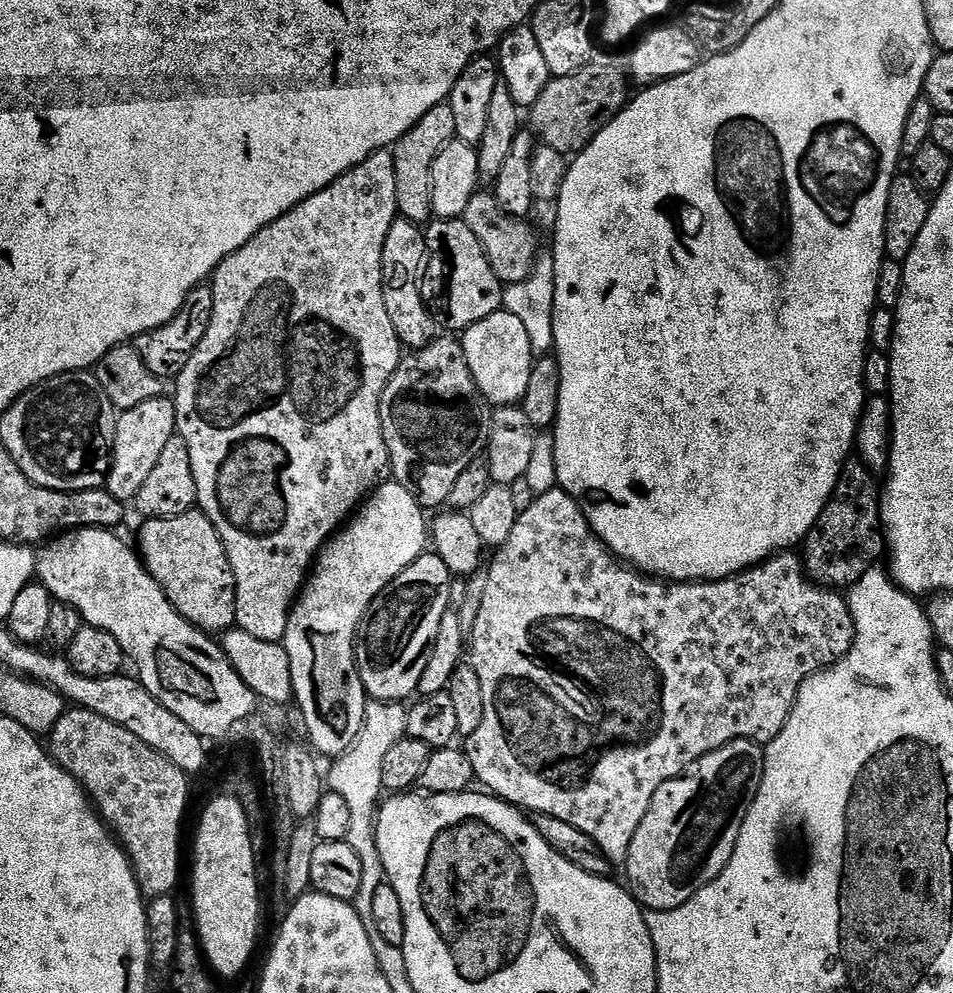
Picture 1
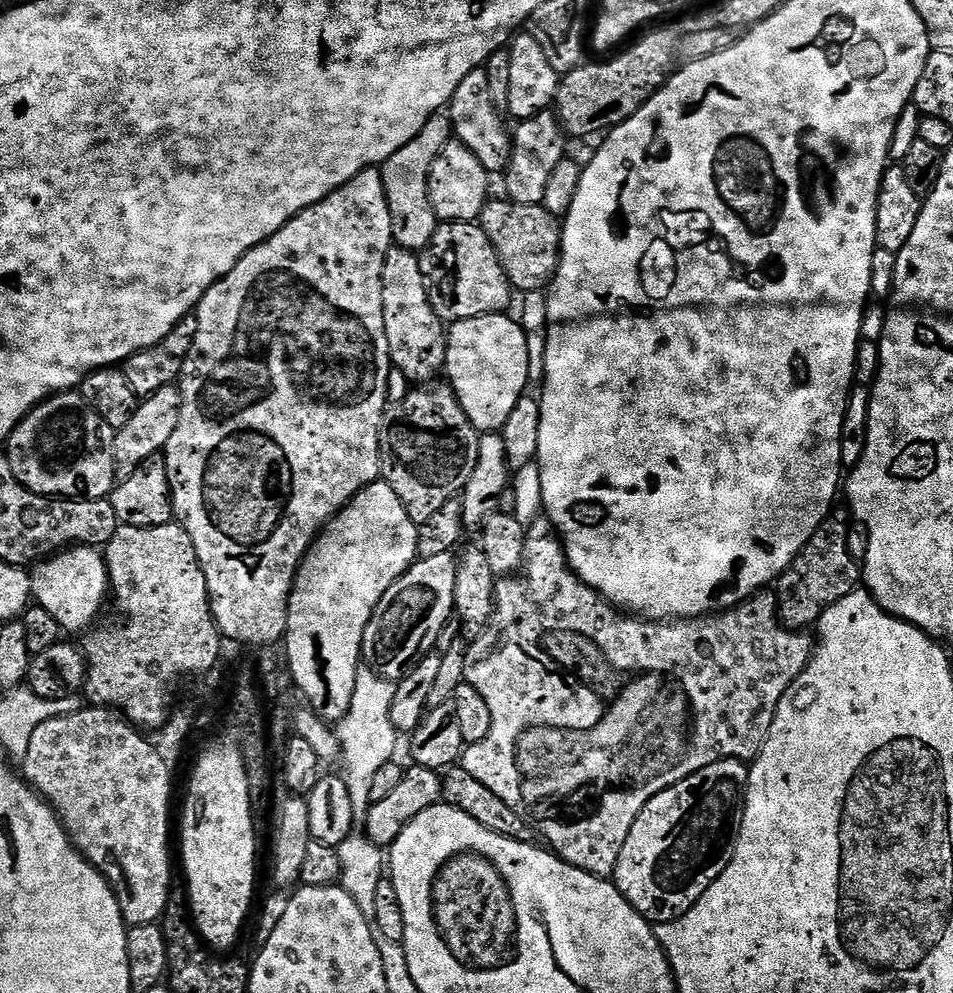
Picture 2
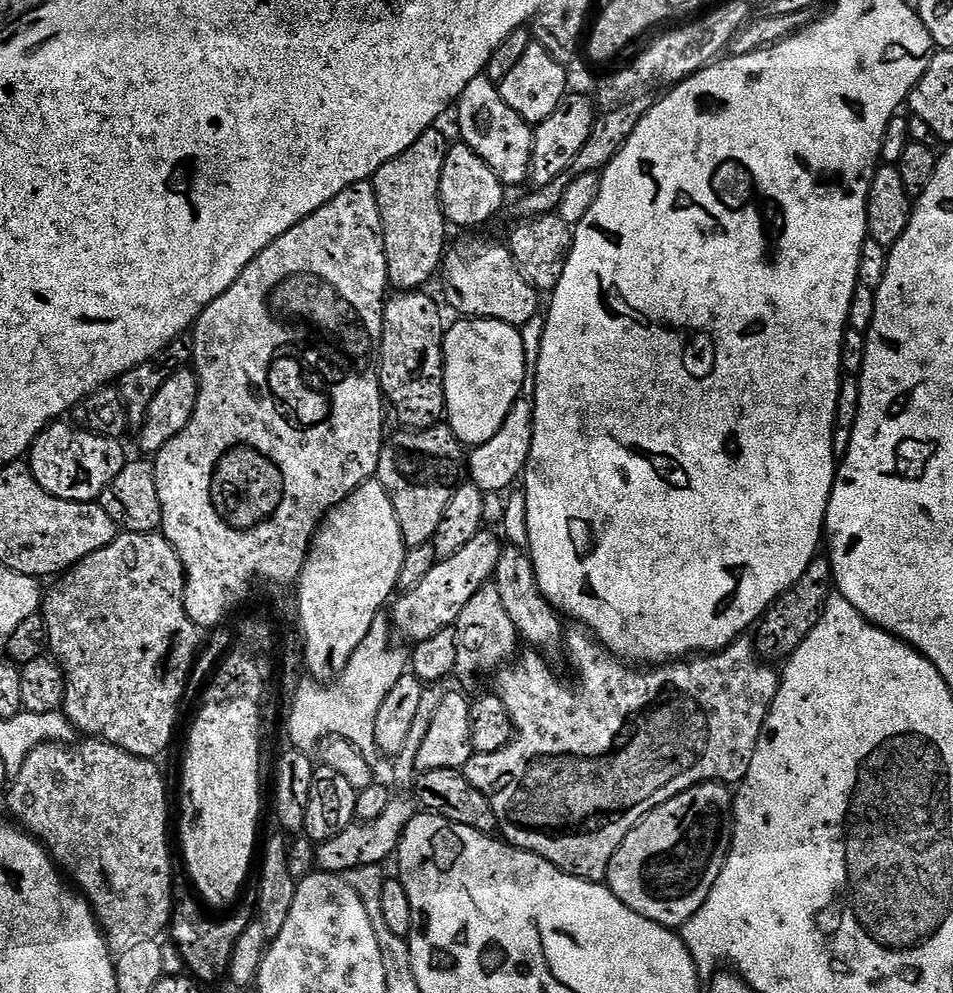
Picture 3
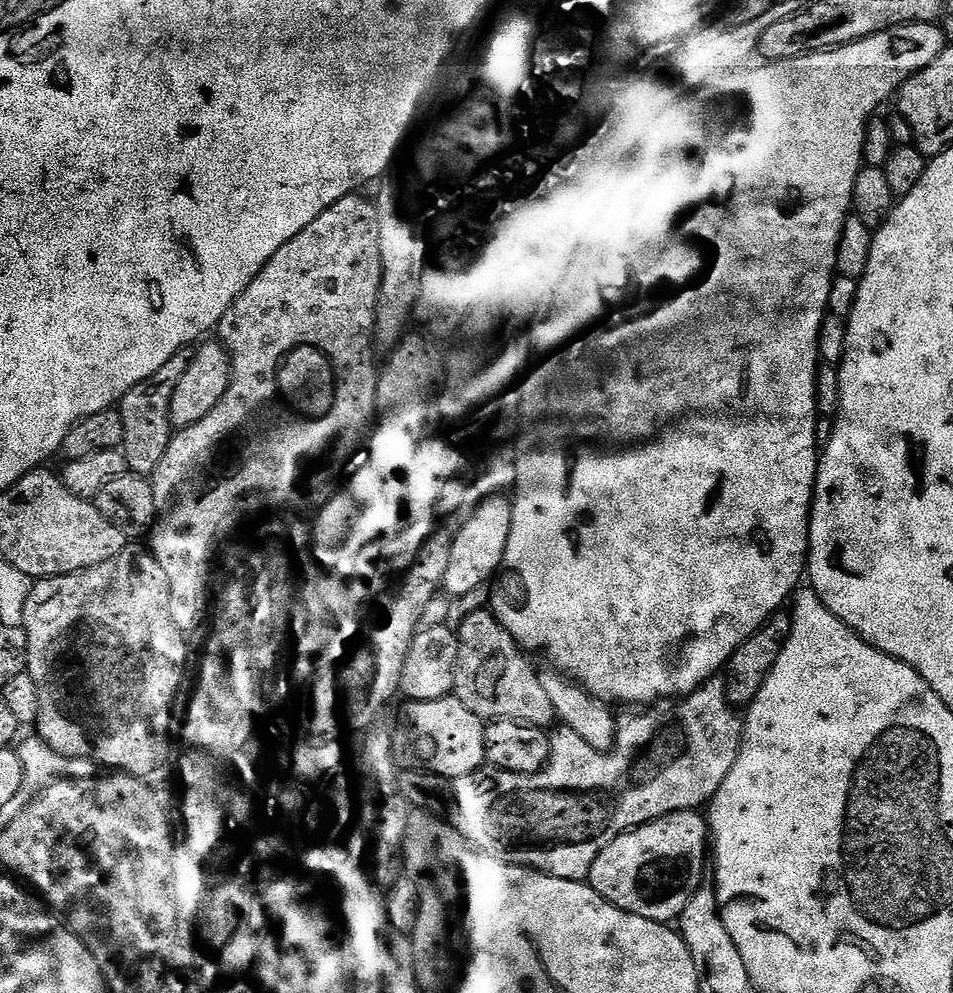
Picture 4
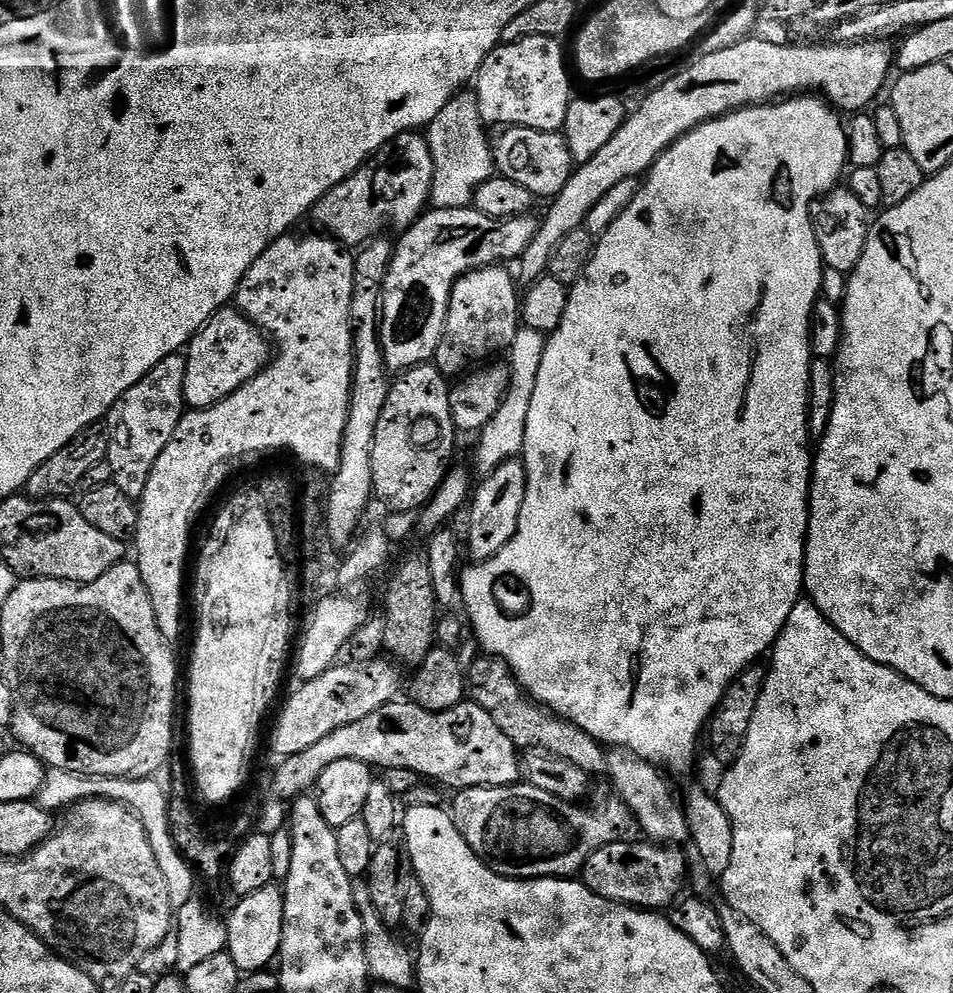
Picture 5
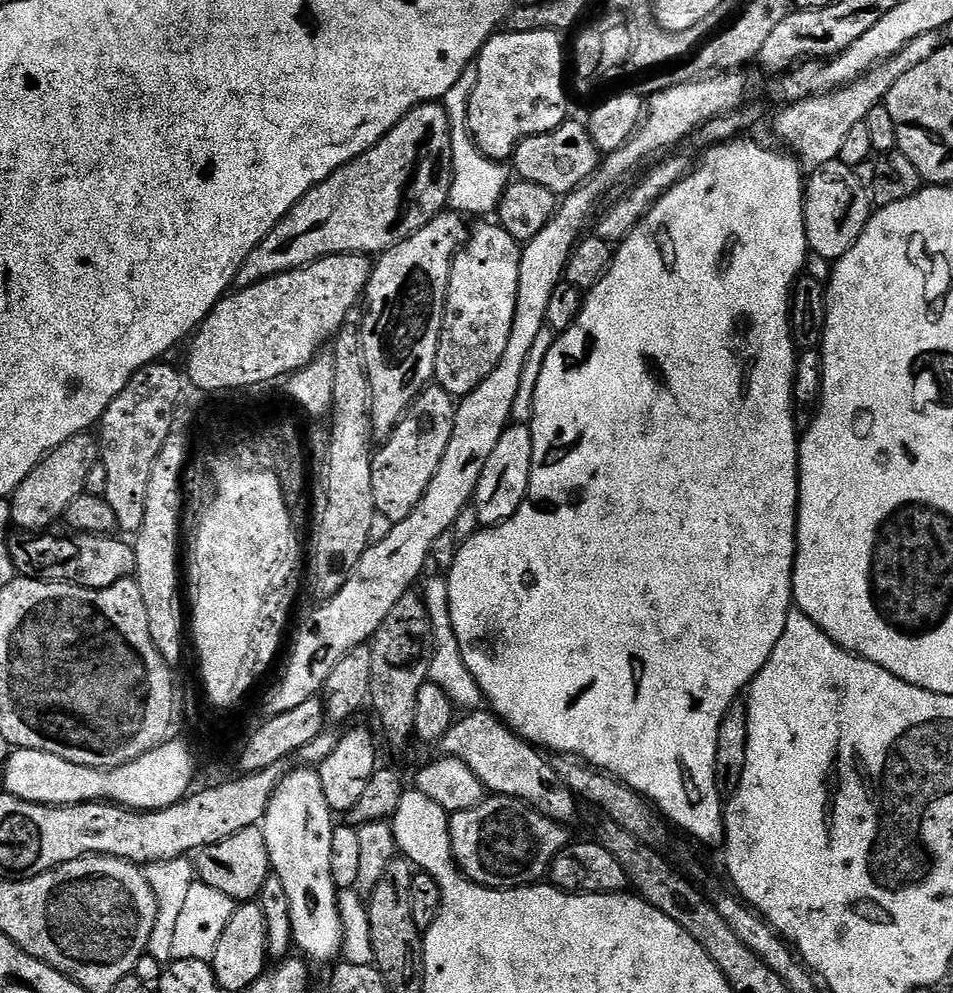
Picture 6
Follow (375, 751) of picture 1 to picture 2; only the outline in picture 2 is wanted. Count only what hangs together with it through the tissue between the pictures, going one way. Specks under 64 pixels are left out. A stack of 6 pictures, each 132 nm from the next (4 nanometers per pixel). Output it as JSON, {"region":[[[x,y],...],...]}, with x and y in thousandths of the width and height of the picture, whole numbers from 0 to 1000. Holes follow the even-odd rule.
{"region":[[[387,672],[377,674],[373,683],[371,699],[368,700],[368,714],[353,731],[357,747],[363,747],[369,759],[369,794],[386,794],[392,788],[392,780],[414,761],[419,738],[409,727],[409,707],[413,705],[416,689],[400,684]]]}

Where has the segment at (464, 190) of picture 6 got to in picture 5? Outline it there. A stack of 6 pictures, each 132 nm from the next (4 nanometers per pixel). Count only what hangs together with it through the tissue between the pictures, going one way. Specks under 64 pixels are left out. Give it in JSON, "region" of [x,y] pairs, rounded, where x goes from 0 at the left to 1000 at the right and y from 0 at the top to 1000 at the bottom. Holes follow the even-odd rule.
{"region":[[[484,91],[475,97],[447,130],[451,155],[455,159],[455,183],[453,184],[453,209],[496,208],[499,192],[506,183],[522,172],[516,156],[516,142],[508,134],[510,126],[504,119],[498,92]]]}

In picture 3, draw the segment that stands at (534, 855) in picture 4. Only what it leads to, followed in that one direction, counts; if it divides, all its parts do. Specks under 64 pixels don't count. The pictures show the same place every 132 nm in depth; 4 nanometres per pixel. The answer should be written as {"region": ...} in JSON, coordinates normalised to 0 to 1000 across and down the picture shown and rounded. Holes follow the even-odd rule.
{"region":[[[604,630],[601,633],[600,637],[598,635],[595,637],[594,654],[596,653],[596,661],[600,664],[601,671],[609,673],[609,694],[603,697],[602,694],[595,693],[575,674],[574,667],[570,665],[572,662],[566,656],[552,656],[554,658],[550,662],[547,660],[540,668],[530,672],[519,682],[519,684],[522,683],[519,696],[537,724],[539,734],[537,744],[534,745],[530,753],[518,759],[496,760],[495,764],[487,770],[485,776],[487,782],[502,796],[506,796],[506,800],[514,808],[520,821],[524,841],[532,849],[539,854],[547,854],[573,864],[573,868],[577,868],[599,882],[631,889],[637,885],[639,870],[644,864],[648,852],[653,852],[657,840],[661,840],[661,836],[666,830],[681,822],[690,812],[695,812],[703,804],[707,804],[728,792],[740,790],[743,785],[754,785],[758,790],[772,792],[783,783],[783,775],[787,775],[787,767],[791,767],[791,755],[795,751],[795,743],[802,734],[810,704],[816,699],[818,677],[815,674],[810,674],[813,672],[809,668],[799,665],[792,648],[785,642],[771,645],[765,653],[754,657],[730,659],[725,663],[702,667],[696,671],[676,672],[664,671],[662,668],[652,665],[651,662],[639,657],[633,649],[626,646],[624,640],[618,638],[612,631]]]}

